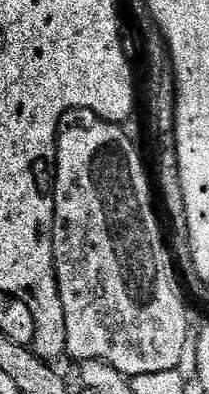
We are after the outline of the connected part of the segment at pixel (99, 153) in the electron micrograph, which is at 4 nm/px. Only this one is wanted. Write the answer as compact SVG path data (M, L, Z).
M74 108L63 117L66 127L57 138L57 159L53 178L53 265L59 286L59 298L63 302L63 314L67 318L67 342L64 351L76 362L101 360L105 364L115 366L124 376L154 374L159 371L175 371L182 367L181 359L185 356L185 347L190 347L189 308L185 305L186 293L179 279L179 269L170 245L161 237L161 224L157 221L157 212L153 209L153 196L149 193L151 176L145 173L145 164L133 145L133 140L124 132L121 124L112 124L109 120L101 120L89 108Z

